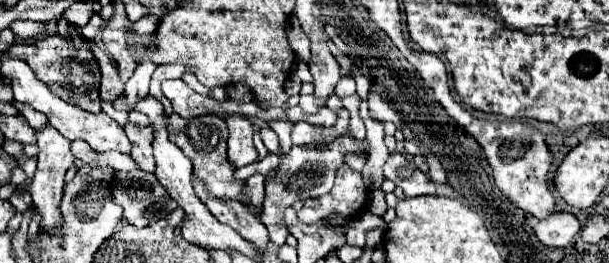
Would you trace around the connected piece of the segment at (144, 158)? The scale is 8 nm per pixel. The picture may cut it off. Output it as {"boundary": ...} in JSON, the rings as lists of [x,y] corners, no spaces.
{"boundary":[[[126,122],[124,132],[128,136],[128,140],[134,144],[132,148],[132,160],[138,164],[140,170],[144,172],[154,172],[154,156],[152,156],[152,128],[140,128],[136,130],[136,126],[132,122]]]}

